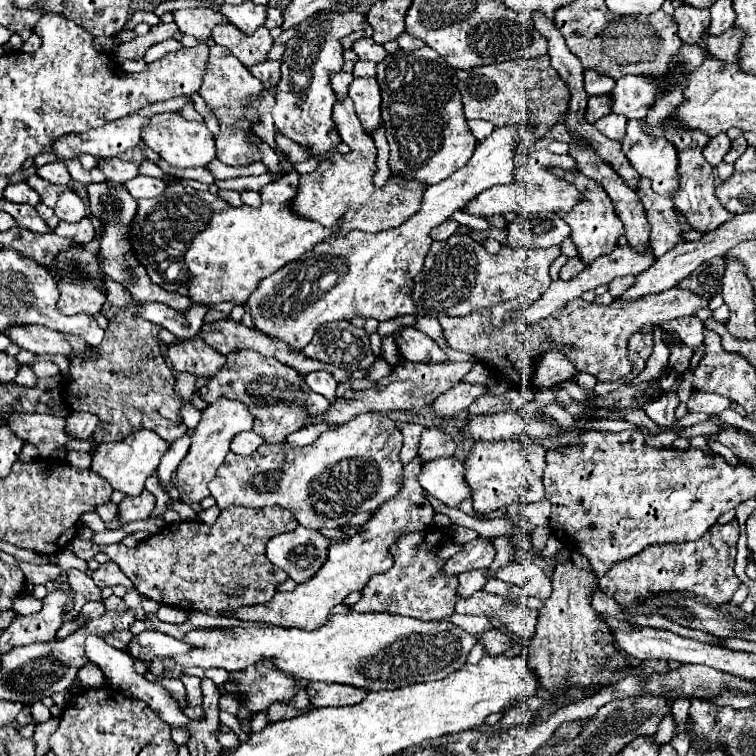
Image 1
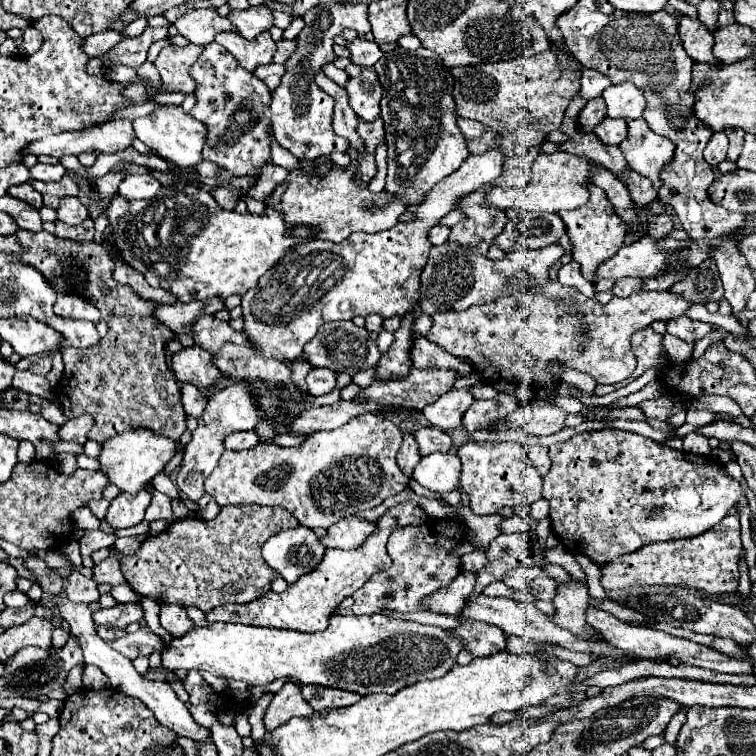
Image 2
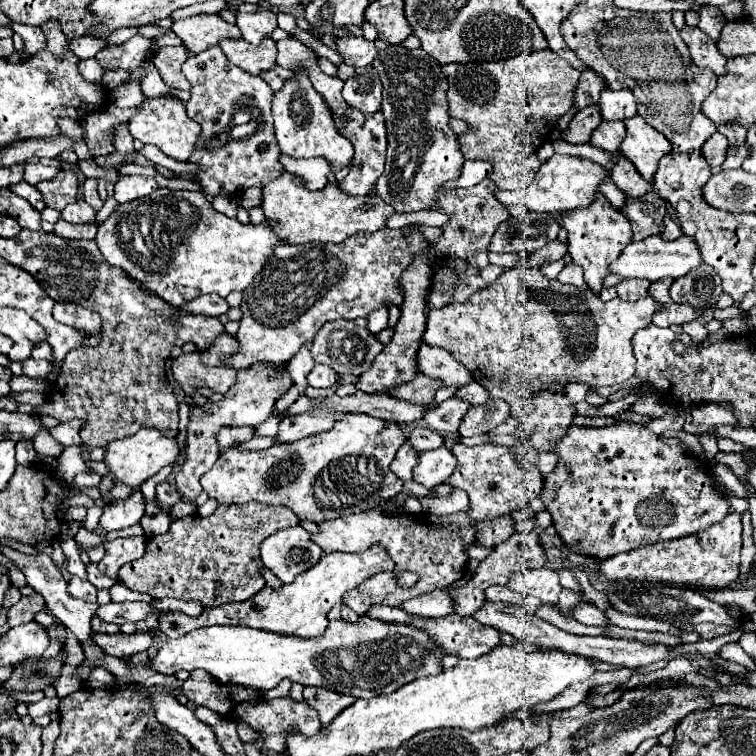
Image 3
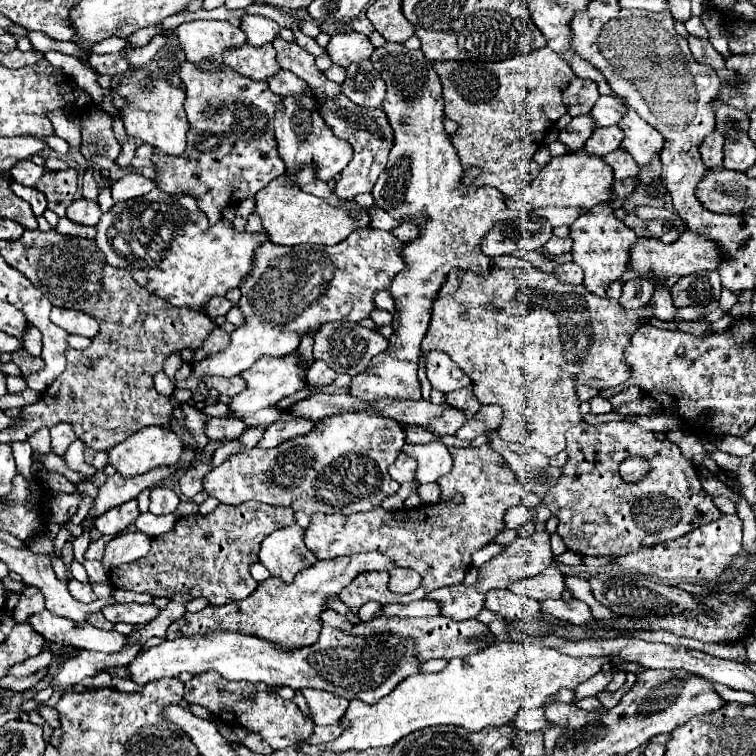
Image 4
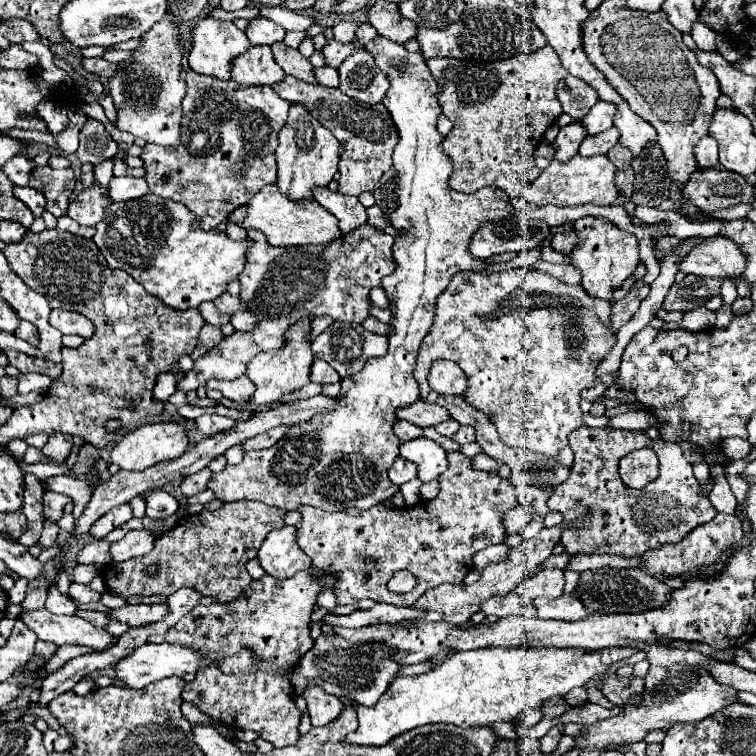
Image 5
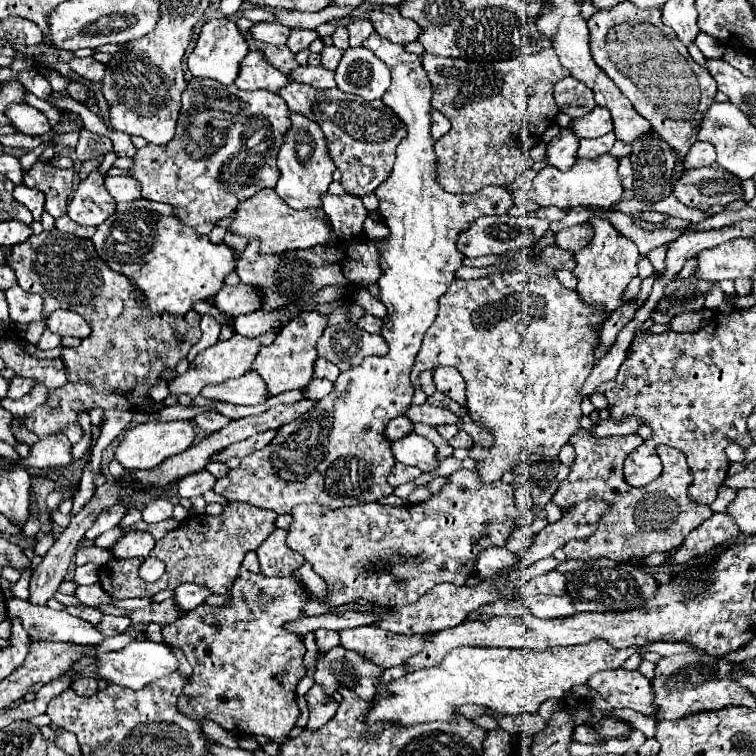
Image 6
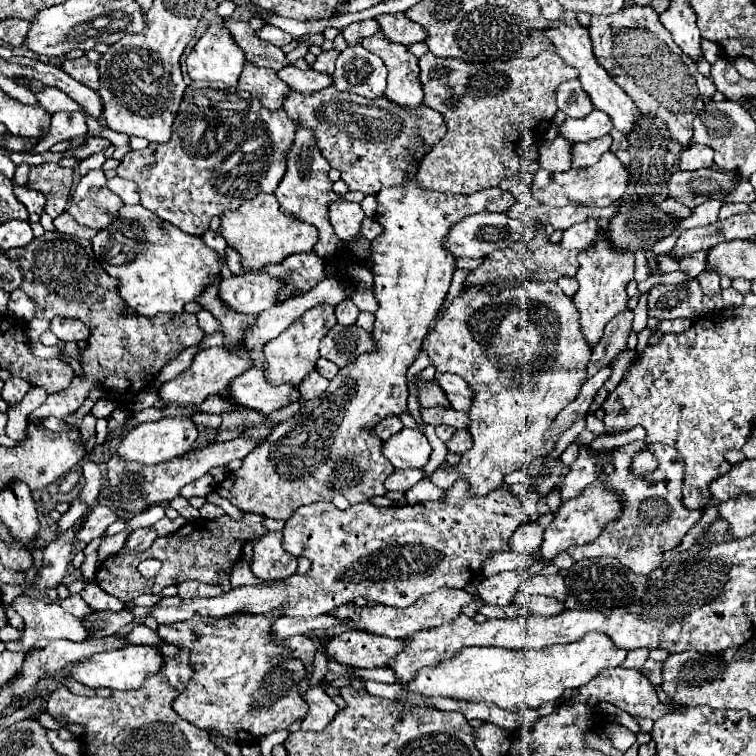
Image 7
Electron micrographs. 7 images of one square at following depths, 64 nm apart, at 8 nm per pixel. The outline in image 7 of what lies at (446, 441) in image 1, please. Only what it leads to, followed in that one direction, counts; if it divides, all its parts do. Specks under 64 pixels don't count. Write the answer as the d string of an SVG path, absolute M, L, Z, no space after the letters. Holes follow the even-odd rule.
M390 416L390 418L380 420L380 422L376 424L374 432L376 432L378 438L384 440L384 438L390 438L392 434L396 434L396 430L400 430L400 426L402 426L402 422L400 422L396 416Z

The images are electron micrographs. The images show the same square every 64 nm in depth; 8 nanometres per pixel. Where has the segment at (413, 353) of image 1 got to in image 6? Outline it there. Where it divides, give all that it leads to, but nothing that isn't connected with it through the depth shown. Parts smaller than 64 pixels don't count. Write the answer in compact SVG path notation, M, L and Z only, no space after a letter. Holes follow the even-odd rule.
M438 368L434 372L434 384L436 384L436 390L444 392L448 398L458 402L460 406L466 406L466 386L458 370Z

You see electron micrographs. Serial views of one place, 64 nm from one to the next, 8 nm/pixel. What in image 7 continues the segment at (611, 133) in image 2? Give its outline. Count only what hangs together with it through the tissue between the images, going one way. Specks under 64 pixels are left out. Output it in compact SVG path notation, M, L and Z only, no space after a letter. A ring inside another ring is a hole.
M608 134L604 138L596 138L592 142L572 146L572 168L580 170L580 168L588 168L588 166L596 164L600 160L600 156L610 150L610 146L612 146L612 138Z

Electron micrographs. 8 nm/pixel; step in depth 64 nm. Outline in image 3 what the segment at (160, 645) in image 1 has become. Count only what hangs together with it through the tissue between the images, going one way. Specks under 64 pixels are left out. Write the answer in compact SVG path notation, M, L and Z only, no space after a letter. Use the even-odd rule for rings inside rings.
M94 632L92 642L98 648L102 648L106 654L122 658L122 656L132 656L140 650L150 648L152 636L146 634L146 632L134 632L130 636L126 636L122 632L118 632L118 634L98 634L98 632Z

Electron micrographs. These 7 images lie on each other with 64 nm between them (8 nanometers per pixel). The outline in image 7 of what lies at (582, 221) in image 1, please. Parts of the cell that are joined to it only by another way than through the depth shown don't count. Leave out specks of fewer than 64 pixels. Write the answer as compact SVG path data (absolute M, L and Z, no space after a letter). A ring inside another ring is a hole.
M598 230L598 240L594 246L578 254L580 268L576 272L576 280L580 284L574 302L580 312L580 328L584 332L584 338L590 346L596 346L596 342L604 334L604 326L620 312L626 310L626 284L634 280L634 254L630 252L616 252L612 250L610 242L606 240L604 230Z

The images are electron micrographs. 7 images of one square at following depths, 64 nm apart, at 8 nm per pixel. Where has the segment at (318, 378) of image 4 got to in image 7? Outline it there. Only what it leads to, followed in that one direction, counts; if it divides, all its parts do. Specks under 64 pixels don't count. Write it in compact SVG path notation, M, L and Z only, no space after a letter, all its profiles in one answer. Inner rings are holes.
M320 358L320 360L318 360L318 364L316 364L316 372L318 372L318 374L322 374L324 378L332 380L332 378L336 376L336 372L338 372L338 366L336 366L334 362L330 362L330 360Z

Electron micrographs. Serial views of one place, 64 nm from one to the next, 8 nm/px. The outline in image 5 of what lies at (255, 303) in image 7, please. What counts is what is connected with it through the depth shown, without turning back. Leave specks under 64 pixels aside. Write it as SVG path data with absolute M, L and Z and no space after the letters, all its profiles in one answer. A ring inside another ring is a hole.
M224 292L220 298L216 298L214 304L216 304L216 308L218 308L220 312L224 312L224 314L234 314L234 312L238 312L238 310L248 310L248 304L242 302L240 296L230 296L228 292Z

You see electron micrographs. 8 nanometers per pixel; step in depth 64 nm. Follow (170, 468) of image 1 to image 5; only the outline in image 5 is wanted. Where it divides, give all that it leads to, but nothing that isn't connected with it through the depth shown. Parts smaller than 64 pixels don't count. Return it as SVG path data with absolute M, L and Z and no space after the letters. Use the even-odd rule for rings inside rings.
M152 492L146 498L146 516L152 520L164 520L168 516L172 516L178 510L178 502L172 494L168 492Z

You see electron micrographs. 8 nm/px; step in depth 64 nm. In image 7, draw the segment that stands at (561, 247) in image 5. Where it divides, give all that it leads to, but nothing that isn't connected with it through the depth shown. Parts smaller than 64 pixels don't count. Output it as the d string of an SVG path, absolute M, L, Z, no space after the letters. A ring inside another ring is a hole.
M588 218L586 222L574 224L568 230L564 230L564 238L562 238L562 246L566 250L586 250L598 234L598 218Z

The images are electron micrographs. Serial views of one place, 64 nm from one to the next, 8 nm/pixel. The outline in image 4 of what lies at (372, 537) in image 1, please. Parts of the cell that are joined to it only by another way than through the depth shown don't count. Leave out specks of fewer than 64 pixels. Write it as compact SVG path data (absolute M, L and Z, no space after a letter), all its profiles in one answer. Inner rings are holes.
M368 552L368 554L356 554L348 558L336 558L332 562L316 562L314 566L302 570L296 574L294 582L282 582L280 578L268 578L264 582L258 582L258 588L244 600L224 604L224 606L206 606L200 612L186 612L180 620L172 622L166 638L188 638L208 632L242 632L252 634L262 640L268 640L280 648L292 650L302 646L312 646L318 640L318 634L322 630L320 614L324 608L324 598L338 596L342 586L352 582L352 578L360 572L370 570L388 570L390 580L388 587L392 592L406 594L414 591L421 583L421 576L413 569L392 566L392 560L382 556L380 552Z

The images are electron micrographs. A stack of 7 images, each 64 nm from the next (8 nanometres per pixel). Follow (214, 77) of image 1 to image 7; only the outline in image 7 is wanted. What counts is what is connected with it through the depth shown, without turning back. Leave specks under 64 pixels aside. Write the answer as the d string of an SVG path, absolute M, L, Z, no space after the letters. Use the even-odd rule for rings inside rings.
M192 82L186 86L182 106L172 124L172 138L163 144L150 142L144 150L128 152L120 160L116 174L138 184L140 204L146 210L188 234L202 236L214 216L236 210L244 200L256 198L260 192L274 194L286 172L286 156L292 148L294 134L296 124L284 110L270 112L264 110L264 106L260 106L252 94L228 88L220 90L212 82Z

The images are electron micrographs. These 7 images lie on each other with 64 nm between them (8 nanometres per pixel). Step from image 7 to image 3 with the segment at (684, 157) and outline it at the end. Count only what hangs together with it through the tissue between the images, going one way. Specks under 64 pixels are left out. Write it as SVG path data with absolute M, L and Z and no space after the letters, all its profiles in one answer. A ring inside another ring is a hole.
M714 132L702 146L702 156L706 158L706 162L712 168L722 166L724 158L726 158L726 150L728 150L728 140L726 136L722 136L720 132Z

